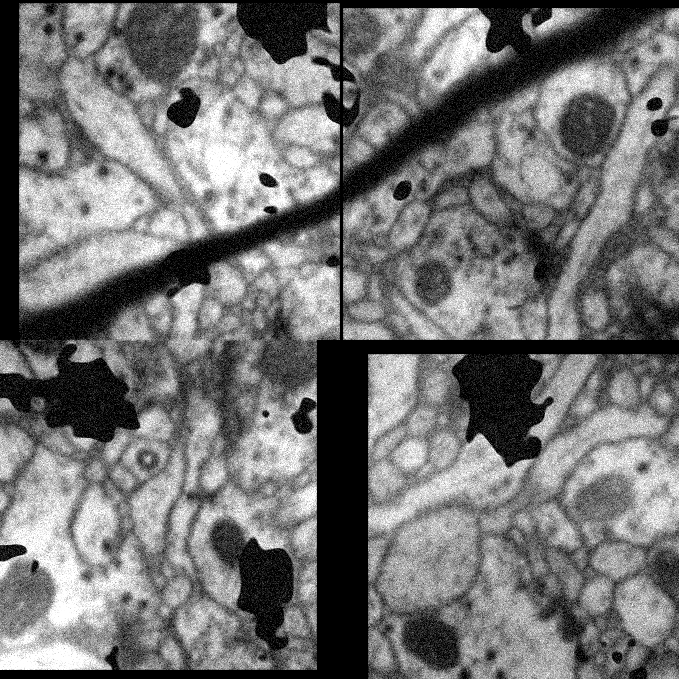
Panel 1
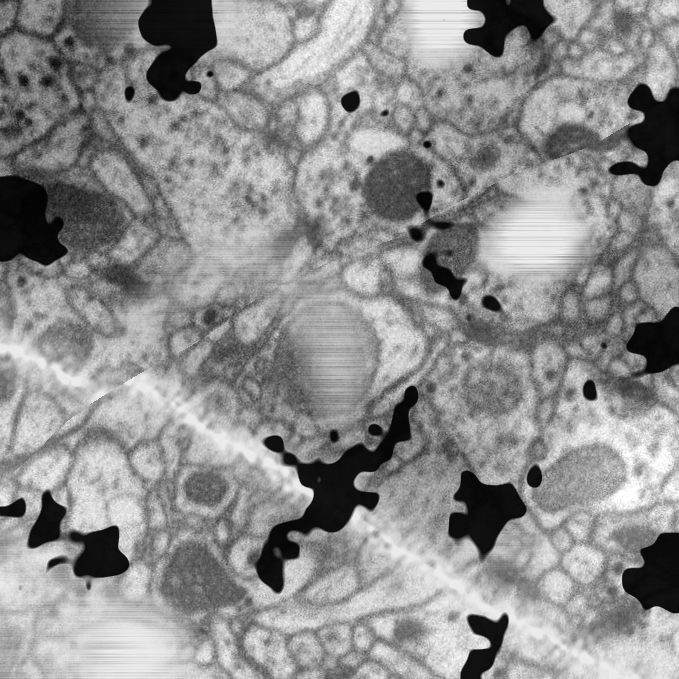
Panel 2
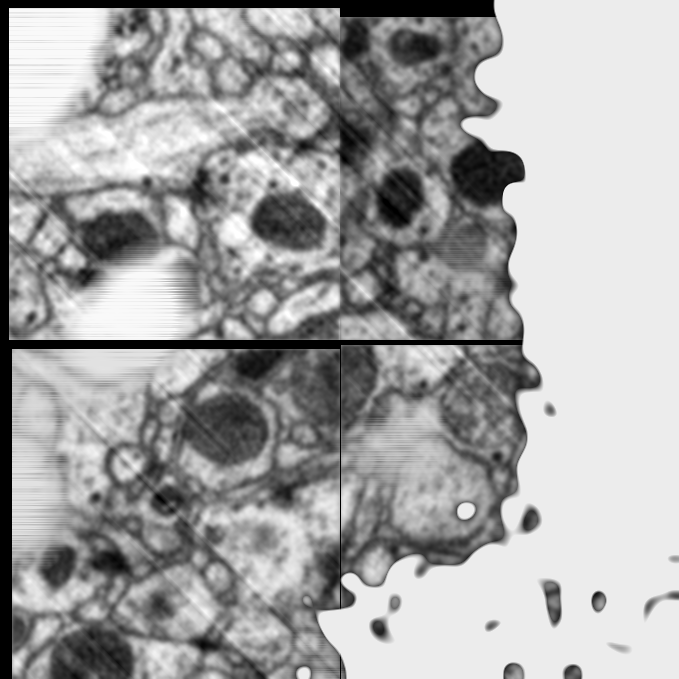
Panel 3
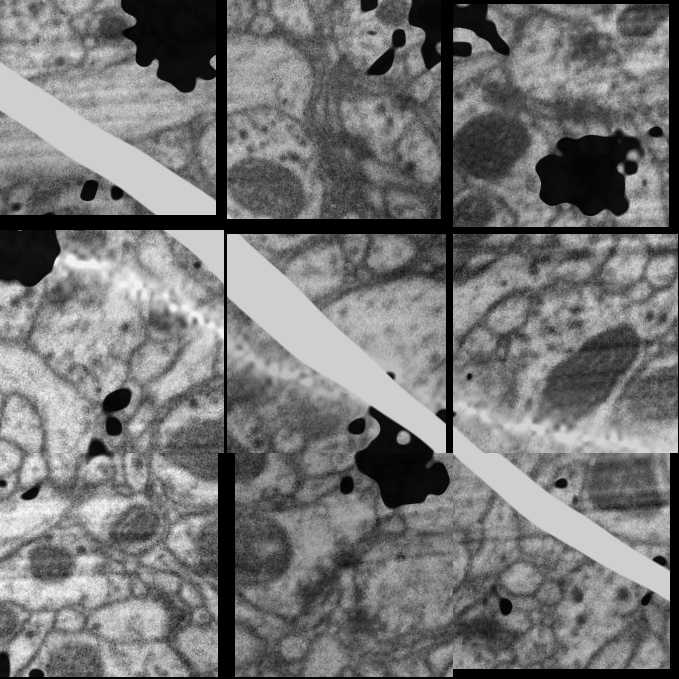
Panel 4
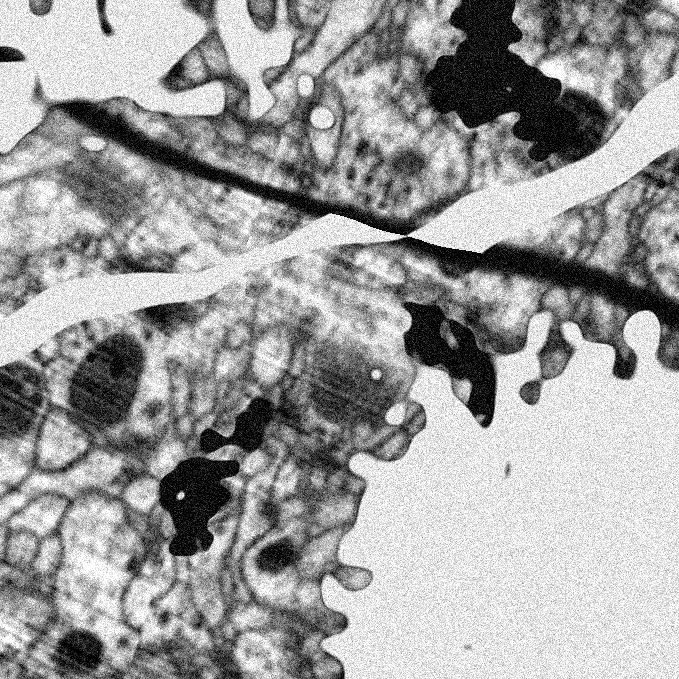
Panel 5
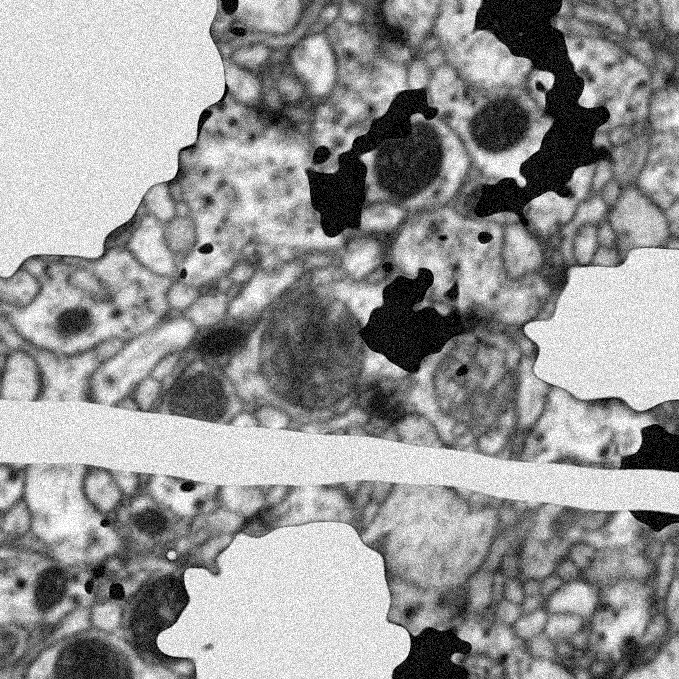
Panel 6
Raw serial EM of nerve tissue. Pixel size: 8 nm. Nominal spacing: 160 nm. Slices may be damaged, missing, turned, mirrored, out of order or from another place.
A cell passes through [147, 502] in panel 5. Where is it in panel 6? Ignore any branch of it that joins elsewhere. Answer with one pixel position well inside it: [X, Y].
[105, 492]

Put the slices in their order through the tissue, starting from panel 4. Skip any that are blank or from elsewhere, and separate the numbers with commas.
4, 3, 6, 2, 5, 1

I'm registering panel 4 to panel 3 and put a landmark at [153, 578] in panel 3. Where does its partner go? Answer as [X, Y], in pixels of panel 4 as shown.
[136, 584]

